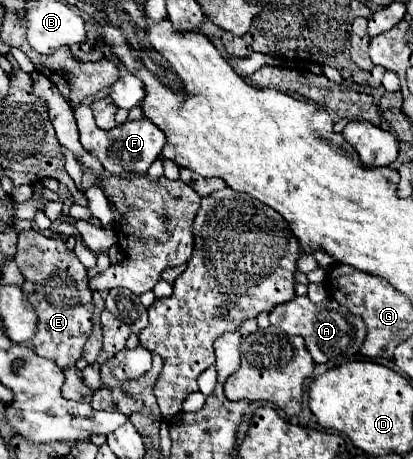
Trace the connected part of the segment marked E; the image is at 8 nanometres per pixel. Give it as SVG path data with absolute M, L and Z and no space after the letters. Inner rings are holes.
M22 230L18 238L16 264L24 274L24 292L38 314L38 330L32 338L34 352L42 358L54 360L62 368L74 366L82 354L88 336L92 334L92 290L88 290L86 268L74 252L66 250L64 240L46 238L36 230Z

